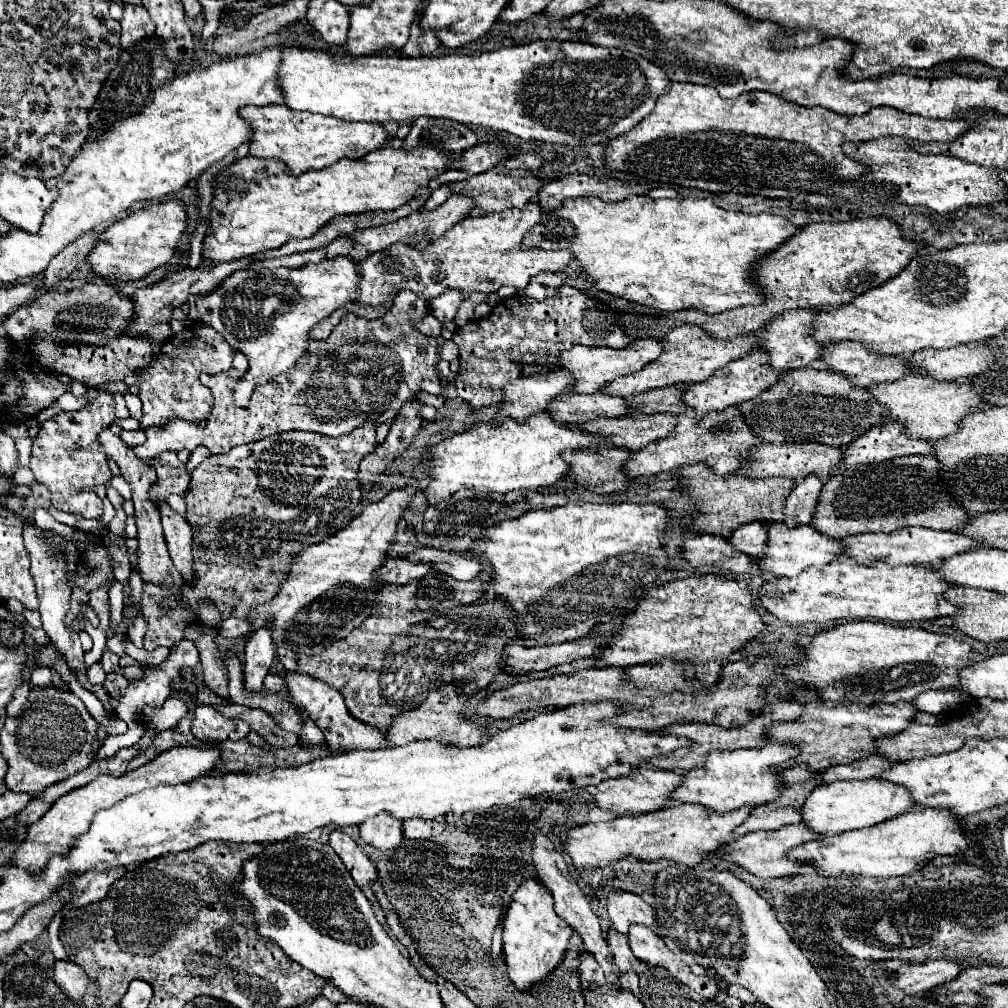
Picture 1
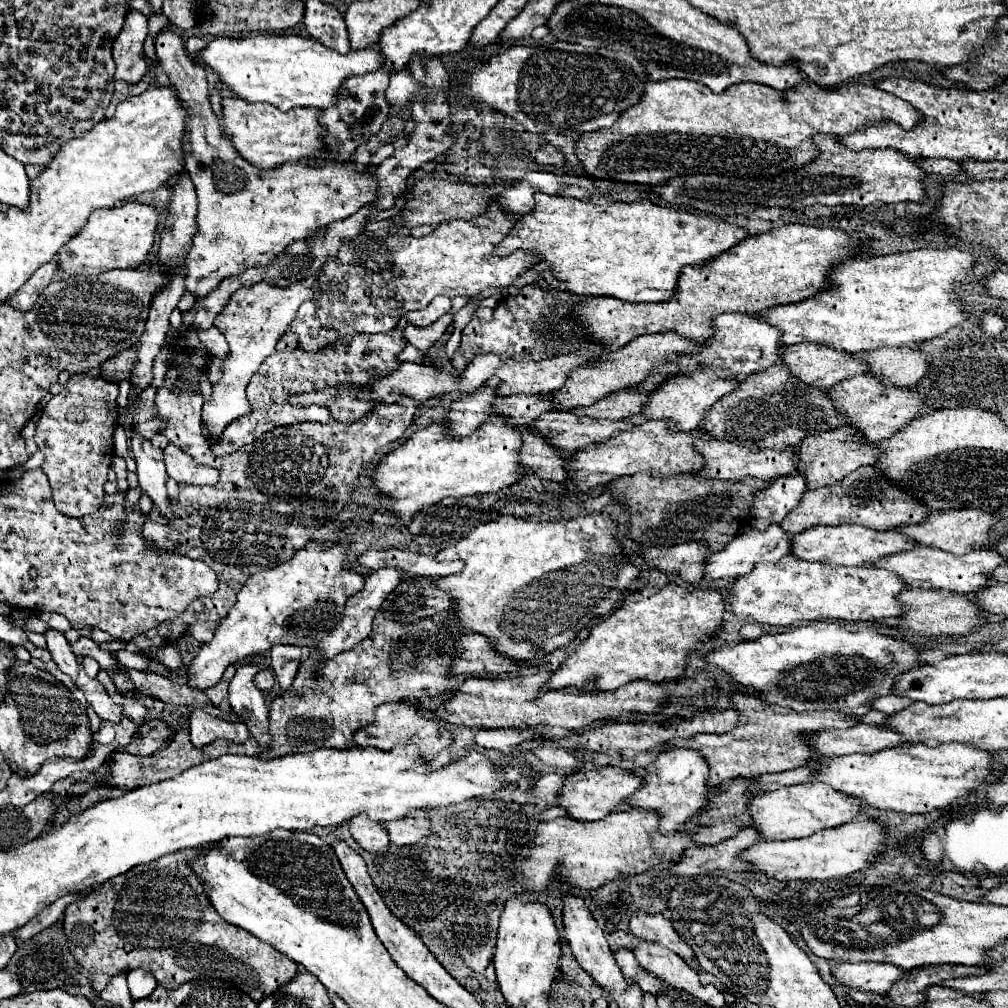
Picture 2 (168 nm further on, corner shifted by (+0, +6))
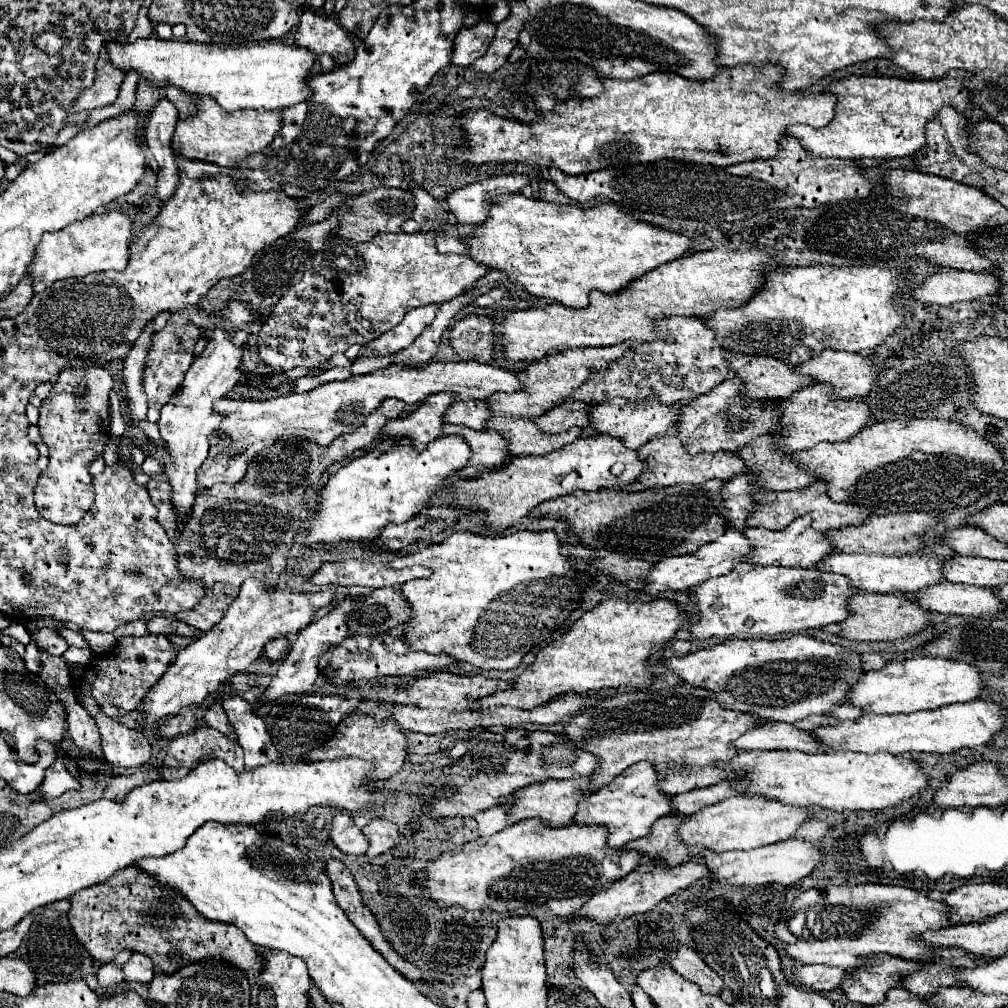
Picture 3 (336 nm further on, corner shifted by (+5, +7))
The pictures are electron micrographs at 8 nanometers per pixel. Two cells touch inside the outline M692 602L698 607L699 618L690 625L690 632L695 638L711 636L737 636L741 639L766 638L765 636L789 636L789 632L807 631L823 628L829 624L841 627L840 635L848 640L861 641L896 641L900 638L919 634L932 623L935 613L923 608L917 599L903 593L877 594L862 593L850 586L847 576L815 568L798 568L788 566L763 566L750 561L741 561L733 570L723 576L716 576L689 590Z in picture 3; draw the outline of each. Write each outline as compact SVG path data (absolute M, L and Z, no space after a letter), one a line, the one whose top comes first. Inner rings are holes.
M741 561L733 570L723 576L716 576L689 590L692 602L698 607L699 618L690 625L690 632L695 638L711 636L737 636L741 639L766 638L765 636L789 636L789 632L807 631L823 628L829 624L840 625L841 621L852 616L848 603L858 589L850 586L847 576L815 568L798 568L788 566L763 566L750 561Z
M857 593L850 598L848 607L852 616L841 621L840 635L848 640L861 641L896 641L900 638L919 634L921 630L926 630L932 623L935 613L923 608L917 599L903 593L898 594L877 594Z

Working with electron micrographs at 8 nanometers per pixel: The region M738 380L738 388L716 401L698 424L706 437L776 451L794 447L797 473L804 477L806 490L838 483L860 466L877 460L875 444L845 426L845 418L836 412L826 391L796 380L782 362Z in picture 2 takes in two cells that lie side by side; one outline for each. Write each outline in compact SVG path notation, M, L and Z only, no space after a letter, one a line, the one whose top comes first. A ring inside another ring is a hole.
M782 362L739 378L739 385L708 409L698 424L706 437L781 451L795 447L805 435L845 426L826 391L812 388L791 375Z
M849 426L805 435L794 448L798 466L797 473L804 477L806 490L838 483L849 473L859 469L860 466L873 465L879 456L879 450L875 444L856 436L855 429Z

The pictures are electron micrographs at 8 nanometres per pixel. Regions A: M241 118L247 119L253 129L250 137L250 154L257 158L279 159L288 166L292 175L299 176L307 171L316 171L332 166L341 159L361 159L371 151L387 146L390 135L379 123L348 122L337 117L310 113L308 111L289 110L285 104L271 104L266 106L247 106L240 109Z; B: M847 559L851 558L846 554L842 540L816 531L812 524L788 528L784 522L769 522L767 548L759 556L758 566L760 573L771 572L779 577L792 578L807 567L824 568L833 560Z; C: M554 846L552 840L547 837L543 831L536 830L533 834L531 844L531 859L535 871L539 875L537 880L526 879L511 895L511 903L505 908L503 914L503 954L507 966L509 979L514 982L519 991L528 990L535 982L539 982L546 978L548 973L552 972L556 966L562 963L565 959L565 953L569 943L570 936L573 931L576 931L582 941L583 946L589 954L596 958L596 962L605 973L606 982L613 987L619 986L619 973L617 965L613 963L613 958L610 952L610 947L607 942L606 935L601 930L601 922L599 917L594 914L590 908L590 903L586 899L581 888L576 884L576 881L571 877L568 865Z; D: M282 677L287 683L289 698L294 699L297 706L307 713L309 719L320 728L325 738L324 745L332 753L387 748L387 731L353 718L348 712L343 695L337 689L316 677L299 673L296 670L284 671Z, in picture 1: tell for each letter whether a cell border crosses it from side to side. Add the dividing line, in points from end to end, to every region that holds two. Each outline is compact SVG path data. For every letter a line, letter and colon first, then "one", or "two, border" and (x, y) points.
A: one
B: one
C: two, border (537, 879), (551, 893), (555, 912), (573, 930)
D: one

